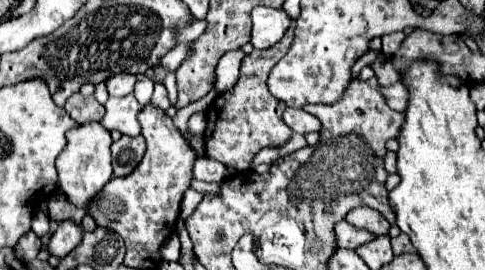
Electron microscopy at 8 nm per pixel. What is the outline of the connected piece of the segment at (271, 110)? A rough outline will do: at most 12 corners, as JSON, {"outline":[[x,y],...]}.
{"outline":[[293,28],[241,62],[207,114],[205,156],[249,170],[291,128],[267,88]]}

